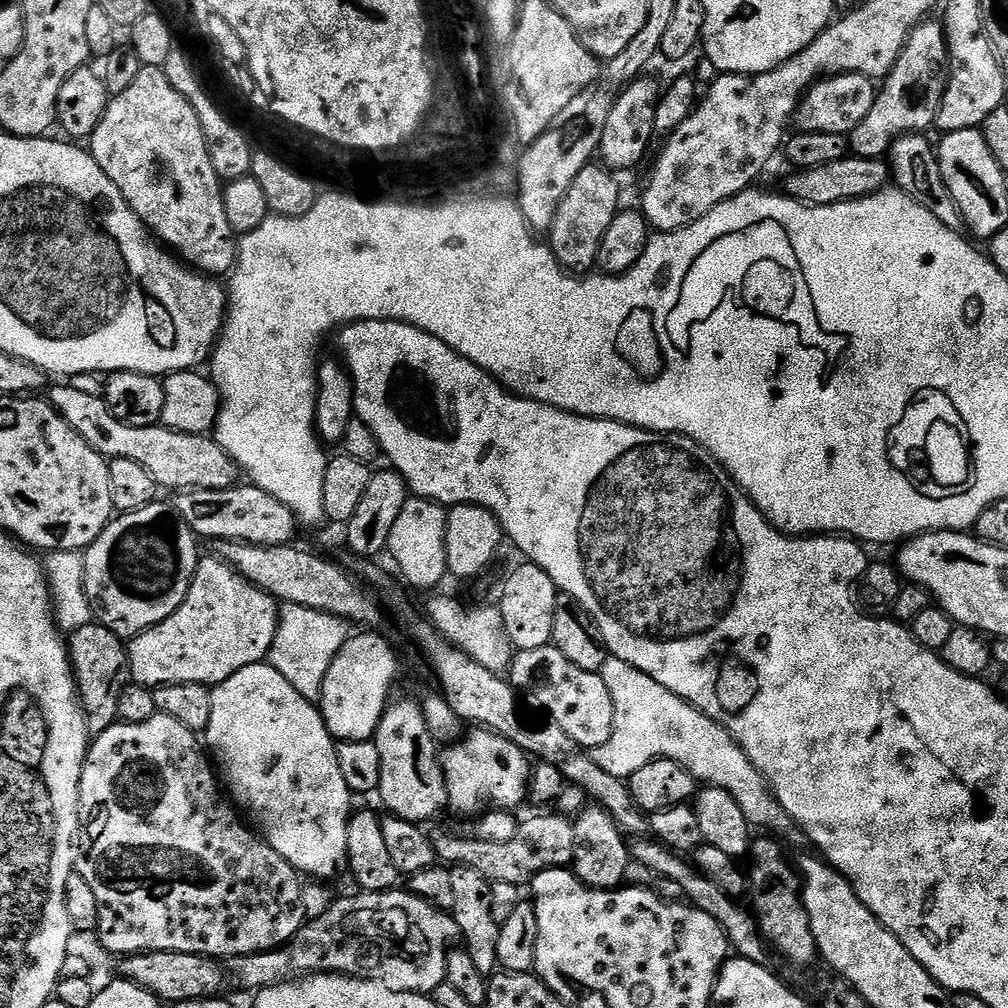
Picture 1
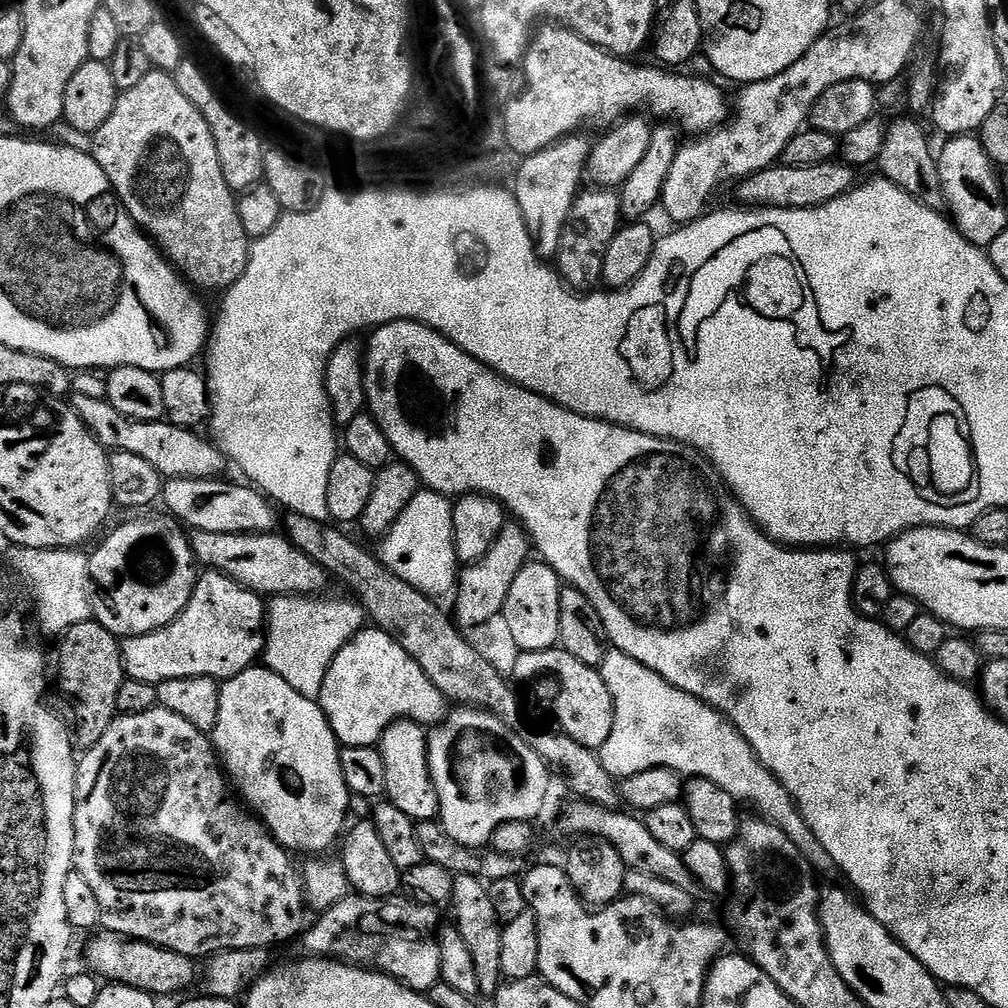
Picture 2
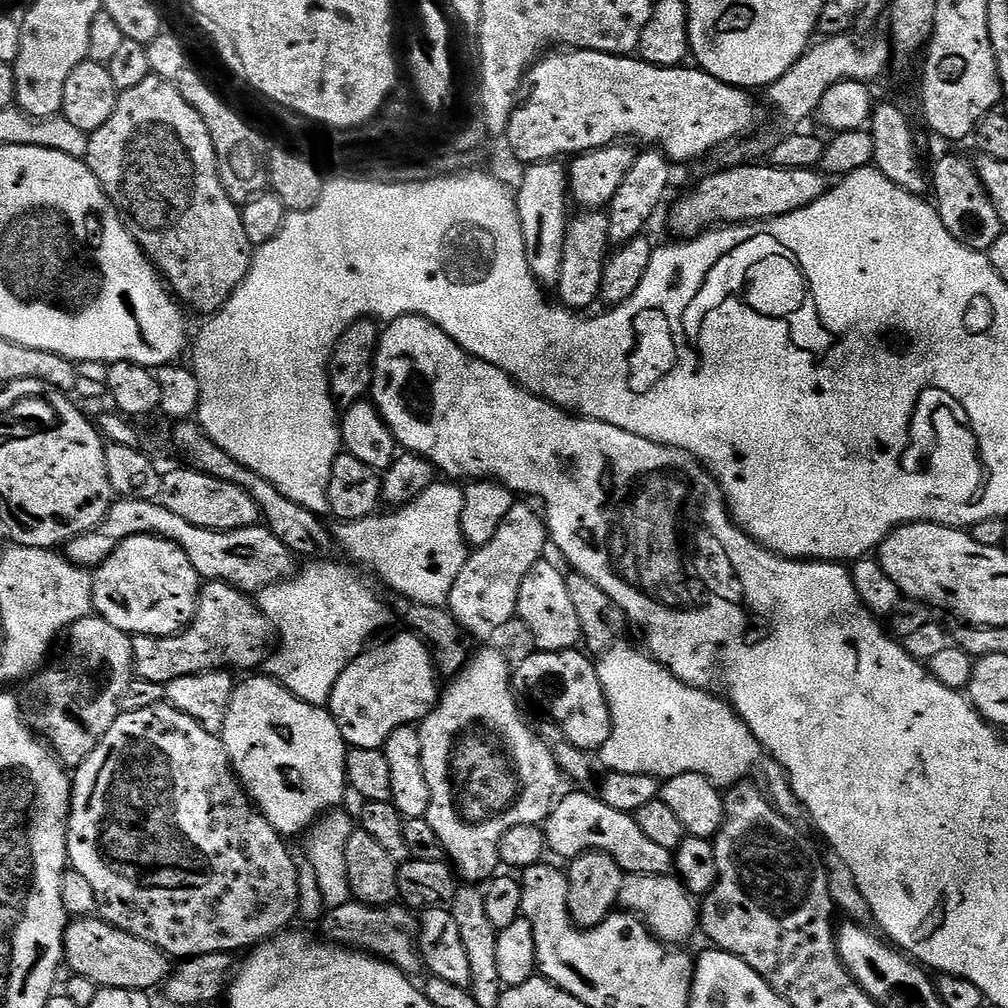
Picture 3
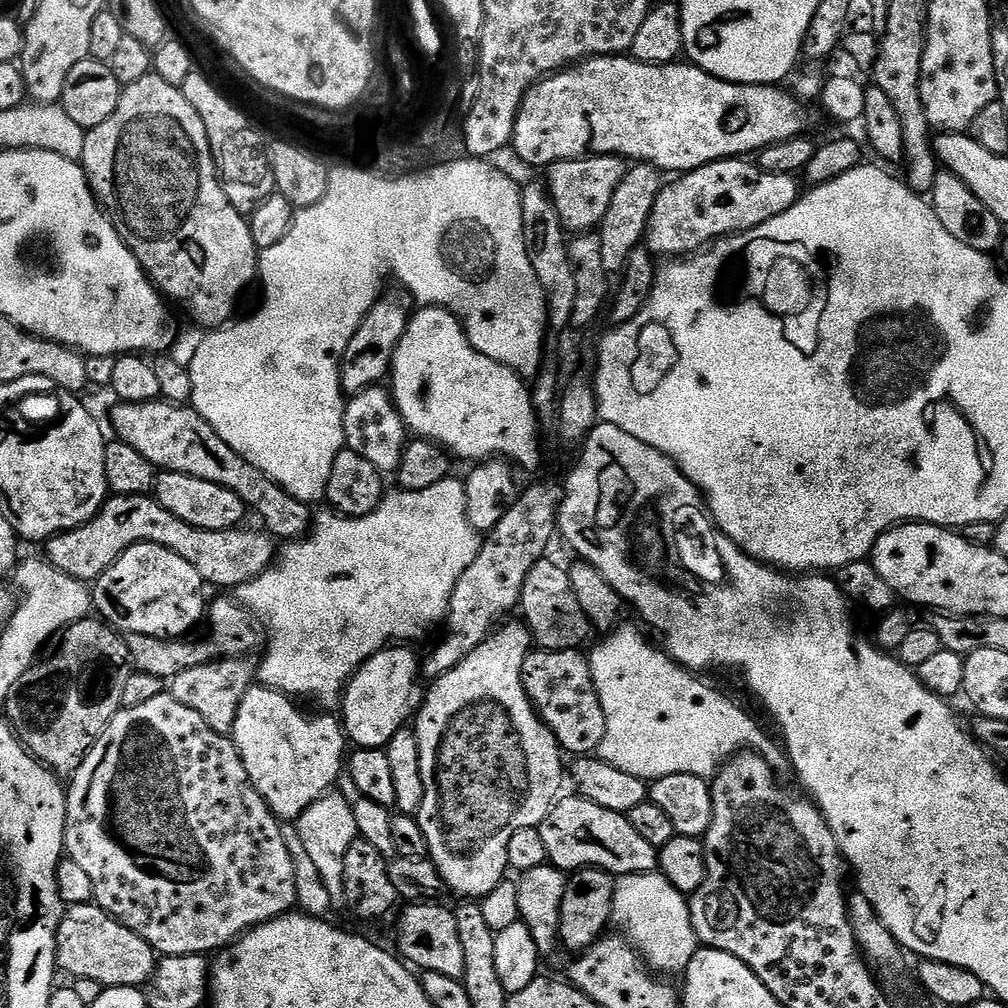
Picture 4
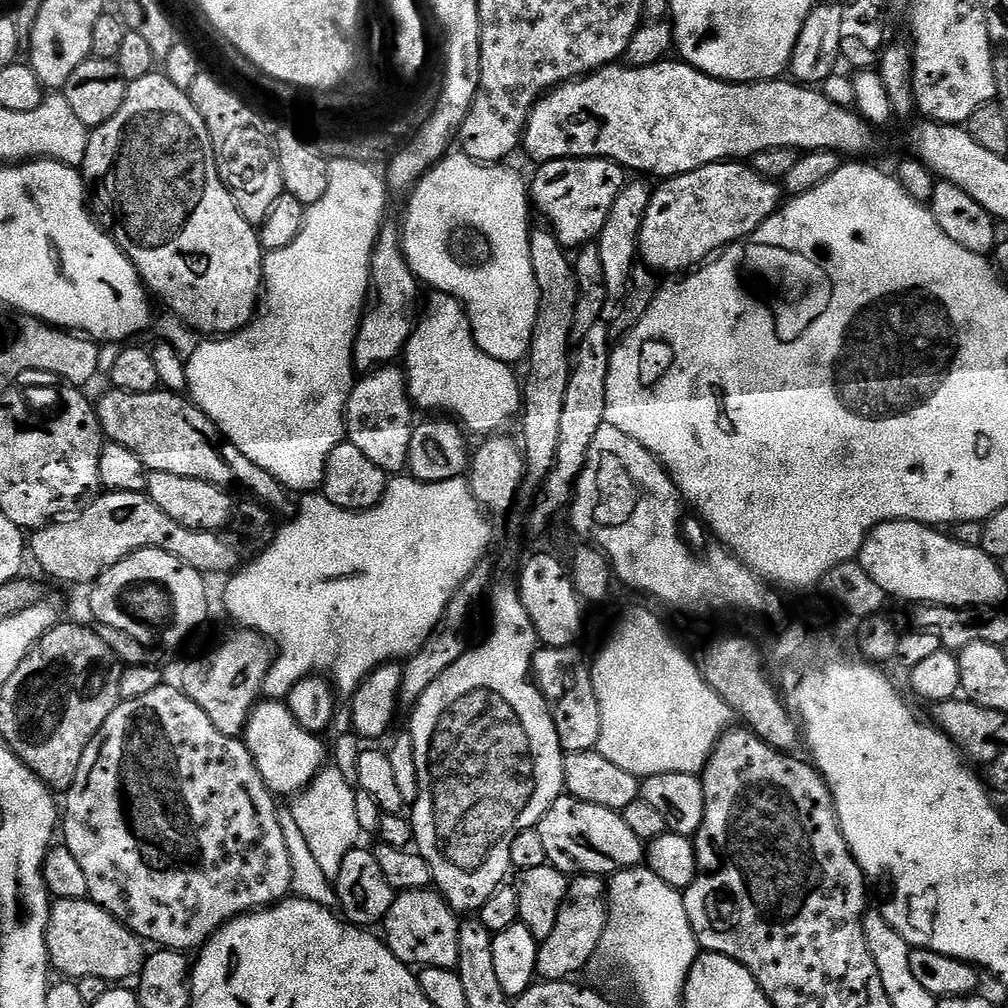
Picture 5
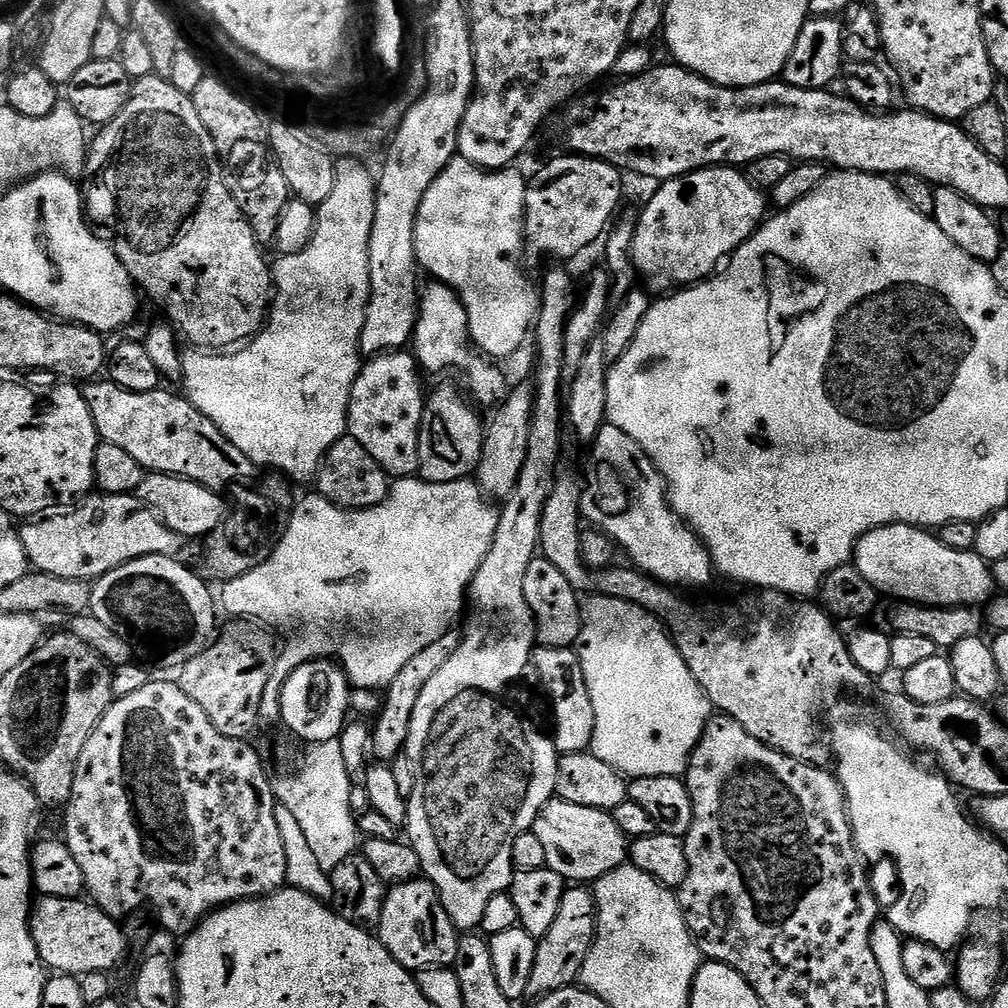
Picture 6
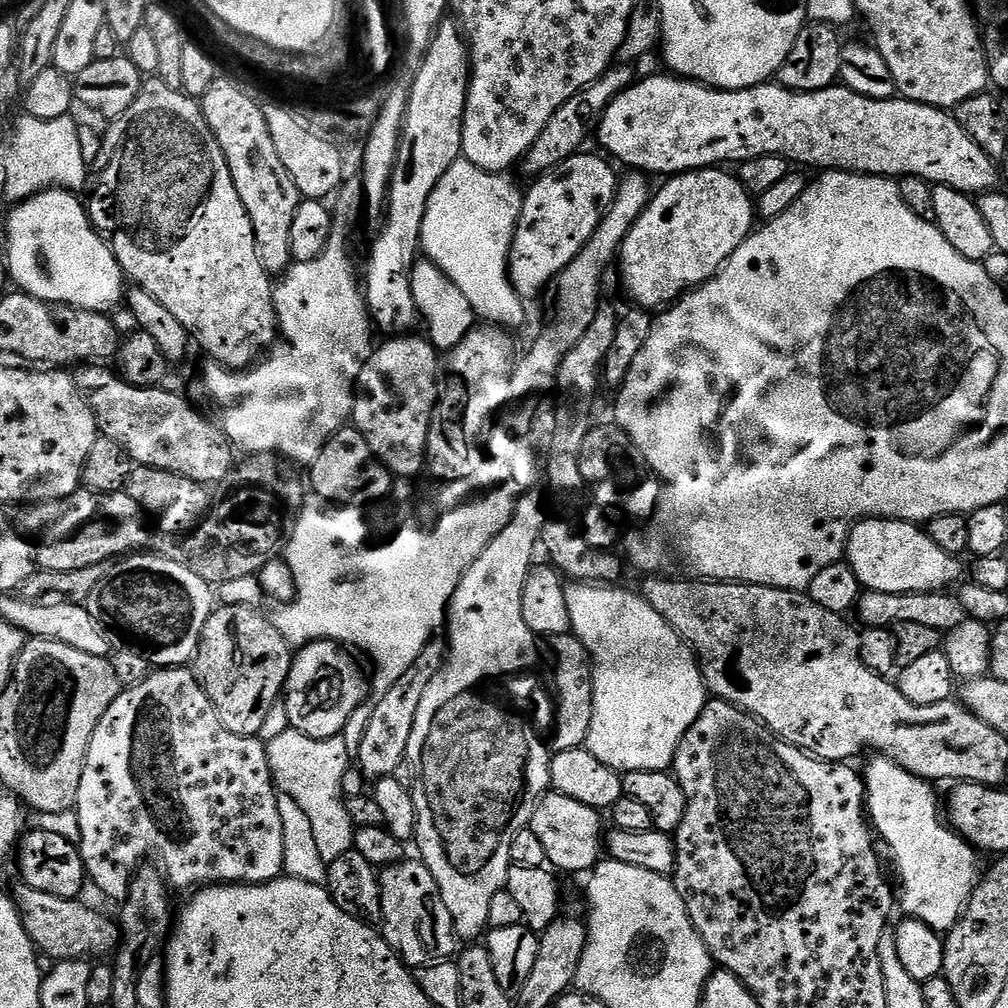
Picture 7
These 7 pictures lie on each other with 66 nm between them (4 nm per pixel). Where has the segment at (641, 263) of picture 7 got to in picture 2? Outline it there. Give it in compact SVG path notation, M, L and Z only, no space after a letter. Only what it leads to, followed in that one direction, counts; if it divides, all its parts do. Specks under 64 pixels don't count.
M839 159L818 166L786 166L781 163L739 181L734 191L741 205L770 208L817 208L834 202L834 198L847 196L858 183L857 169Z

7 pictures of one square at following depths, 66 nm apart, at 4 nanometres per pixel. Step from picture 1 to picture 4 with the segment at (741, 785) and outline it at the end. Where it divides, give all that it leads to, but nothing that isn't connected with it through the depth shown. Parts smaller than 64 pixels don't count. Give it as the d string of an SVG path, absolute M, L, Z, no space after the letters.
M623 624L607 633L603 637L604 641L590 652L592 681L606 714L606 734L598 749L599 759L645 782L670 774L694 774L711 778L737 752L748 749L764 757L771 768L783 770L789 767L788 753L760 729L759 722L752 720L746 709L739 708L728 696L716 696L710 685L703 684L700 681L703 679L677 664L663 647L656 645L655 648L638 629Z

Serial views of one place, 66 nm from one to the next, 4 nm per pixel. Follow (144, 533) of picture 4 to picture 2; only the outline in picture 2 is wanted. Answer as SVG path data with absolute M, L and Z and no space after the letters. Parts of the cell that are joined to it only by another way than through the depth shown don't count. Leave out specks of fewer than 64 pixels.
M202 530L201 532L193 531L190 539L192 553L196 556L197 565L213 572L226 574L231 580L238 582L244 588L249 588L261 598L275 598L277 596L315 597L317 594L323 593L320 591L330 583L328 571L322 566L318 566L318 562L306 558L306 554L302 554L302 550L295 548L288 541L287 536L283 534L249 534L247 532L218 534L210 530Z

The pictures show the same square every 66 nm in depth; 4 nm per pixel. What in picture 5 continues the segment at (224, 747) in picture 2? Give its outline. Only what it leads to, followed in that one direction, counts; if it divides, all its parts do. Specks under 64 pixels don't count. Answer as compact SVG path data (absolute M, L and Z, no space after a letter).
M265 699L257 703L248 716L242 739L254 758L260 780L280 798L292 798L304 791L326 764L321 737L304 729L287 703L278 700Z

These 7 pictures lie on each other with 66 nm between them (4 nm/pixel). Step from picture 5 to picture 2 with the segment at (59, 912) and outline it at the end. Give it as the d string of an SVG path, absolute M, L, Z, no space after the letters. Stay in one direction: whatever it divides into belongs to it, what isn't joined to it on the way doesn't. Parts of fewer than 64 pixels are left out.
M111 934L103 935L93 935L91 937L93 940L88 944L88 952L86 951L87 967L101 981L112 984L128 984L131 988L148 992L157 998L176 996L179 992L186 991L195 980L197 983L197 961L193 957L184 956L169 948L159 948L141 940L130 940Z

